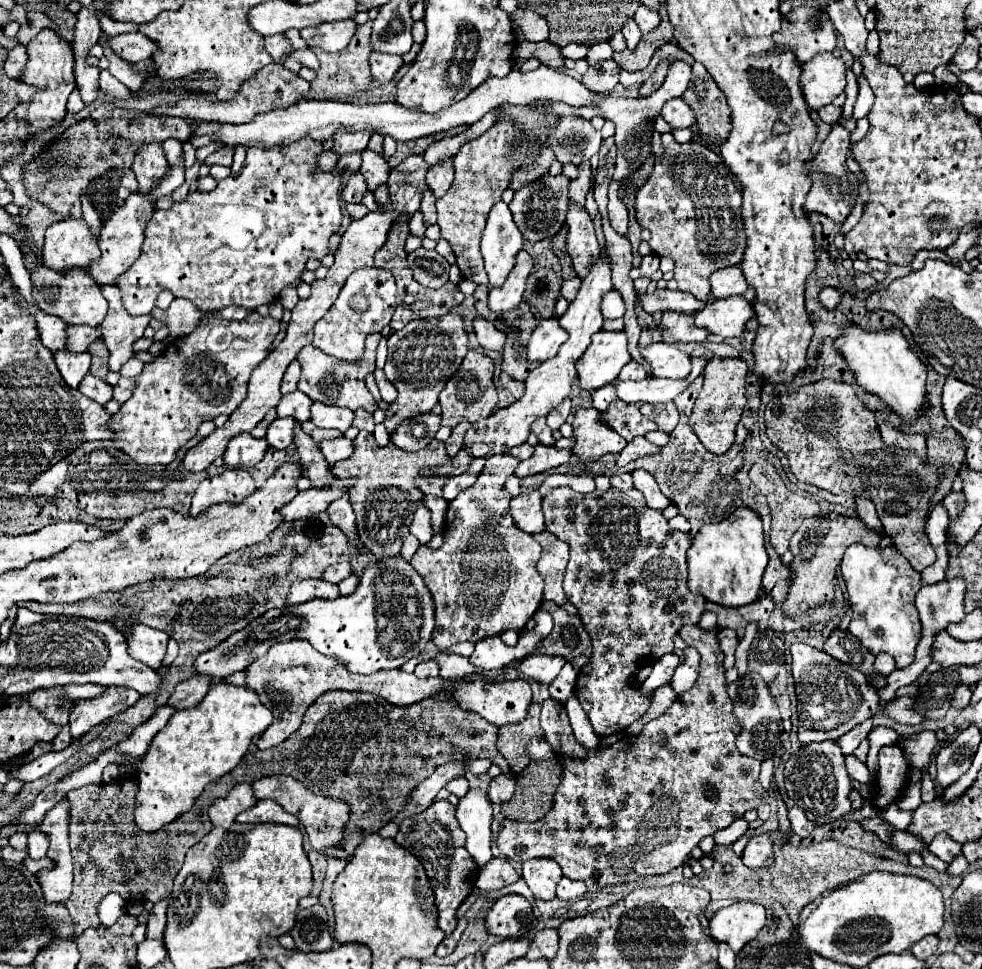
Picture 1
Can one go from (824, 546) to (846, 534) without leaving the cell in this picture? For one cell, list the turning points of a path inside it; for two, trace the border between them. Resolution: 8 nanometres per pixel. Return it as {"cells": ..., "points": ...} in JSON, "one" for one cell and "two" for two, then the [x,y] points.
{"cells":"one","points":[[834,542]]}

